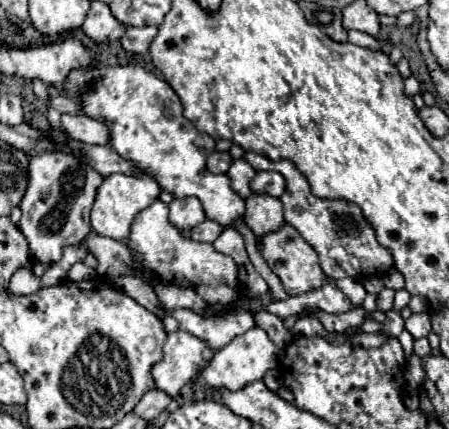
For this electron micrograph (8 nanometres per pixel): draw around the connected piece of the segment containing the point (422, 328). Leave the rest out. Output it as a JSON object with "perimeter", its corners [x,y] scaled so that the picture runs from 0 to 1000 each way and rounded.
{"perimeter":[[[951,727],[915,732],[915,741],[902,751],[902,769],[924,788],[947,788],[960,774],[960,746],[951,746]]]}

